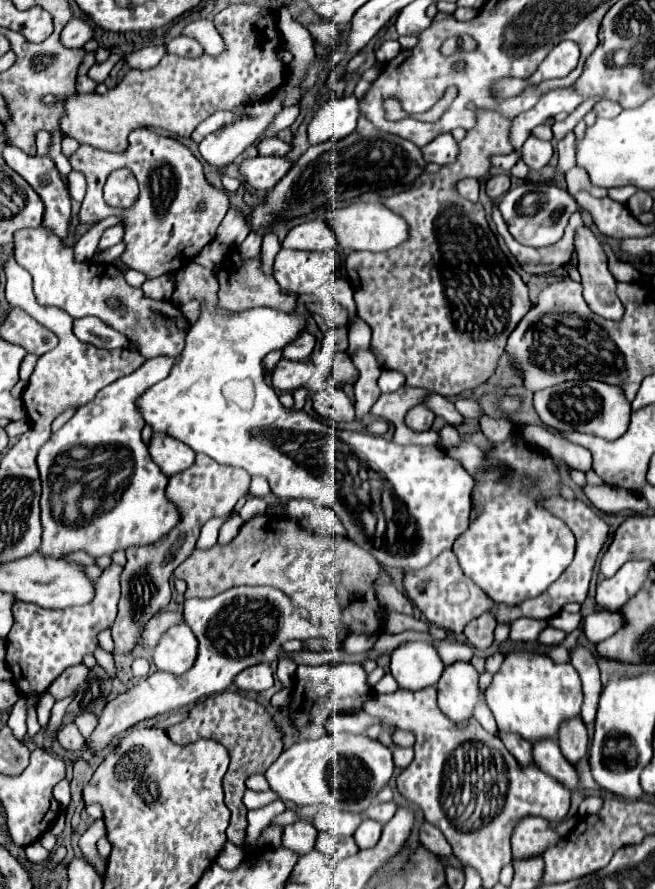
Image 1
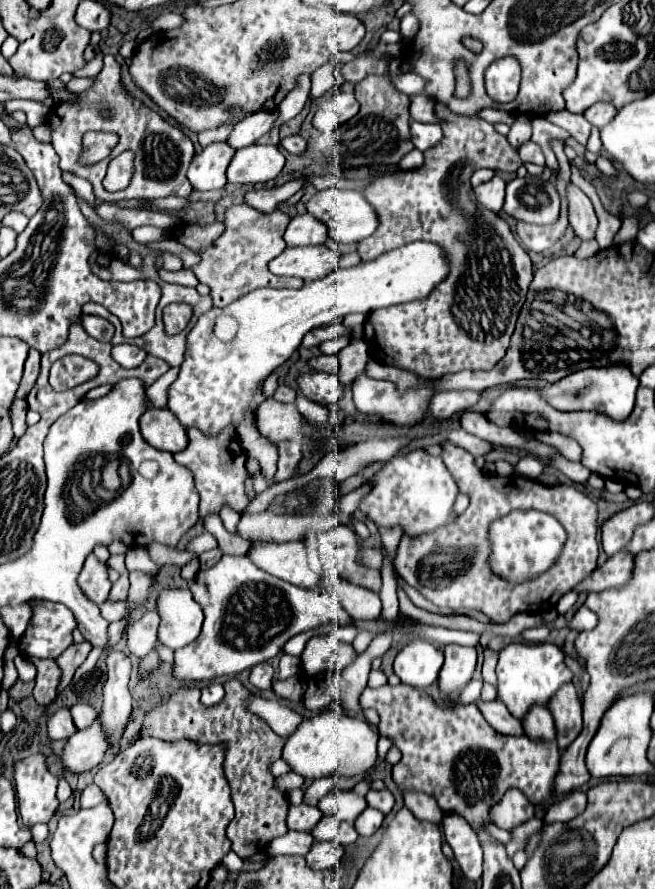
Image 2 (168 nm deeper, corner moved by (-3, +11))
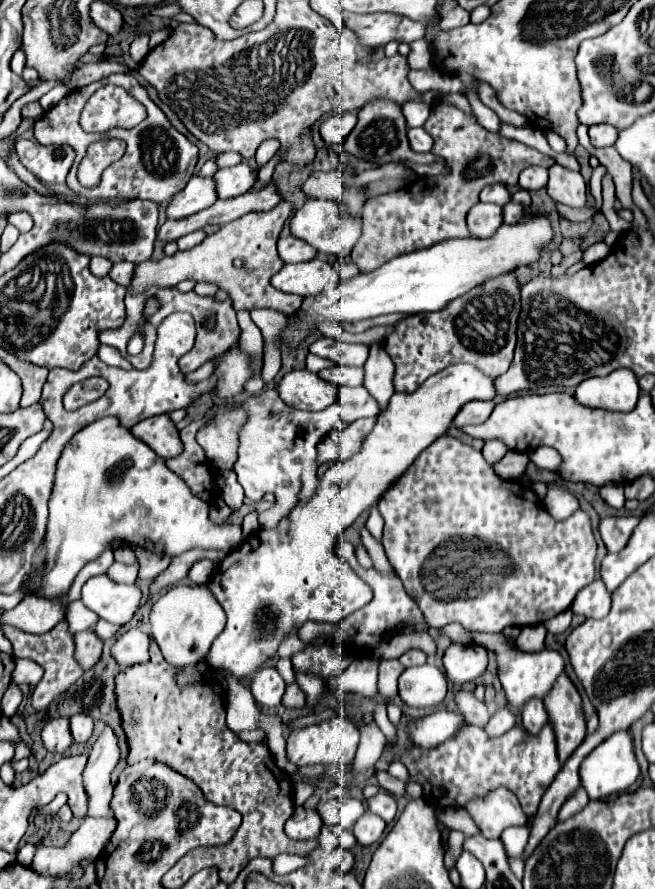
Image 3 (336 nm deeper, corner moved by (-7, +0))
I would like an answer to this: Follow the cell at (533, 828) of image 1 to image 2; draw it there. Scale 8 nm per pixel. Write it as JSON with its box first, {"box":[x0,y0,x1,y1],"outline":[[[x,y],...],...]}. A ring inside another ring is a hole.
{"box":[492,789,534,831],"outline":[[[508,789],[502,801],[498,801],[492,807],[492,823],[508,831],[532,819],[532,815],[534,815],[534,805],[518,789]]]}

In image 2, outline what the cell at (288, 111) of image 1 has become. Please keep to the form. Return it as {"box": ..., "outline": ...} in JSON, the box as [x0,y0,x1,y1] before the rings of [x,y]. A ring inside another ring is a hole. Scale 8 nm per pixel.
{"box":[228,111,278,149],"outline":[[[262,111],[262,113],[254,113],[252,117],[246,117],[232,129],[232,133],[228,135],[228,143],[232,145],[232,149],[242,149],[256,143],[264,133],[272,129],[276,117],[278,111]]]}

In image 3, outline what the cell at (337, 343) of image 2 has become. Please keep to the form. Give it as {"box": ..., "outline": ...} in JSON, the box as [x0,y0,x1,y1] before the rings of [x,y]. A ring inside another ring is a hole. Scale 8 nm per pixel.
{"box":[306,354,334,372],"outline":[[[308,354],[308,358],[306,358],[306,368],[310,372],[320,372],[320,370],[332,366],[332,364],[334,364],[332,360],[326,360],[326,358],[320,358],[320,356],[314,356],[314,354]]]}

